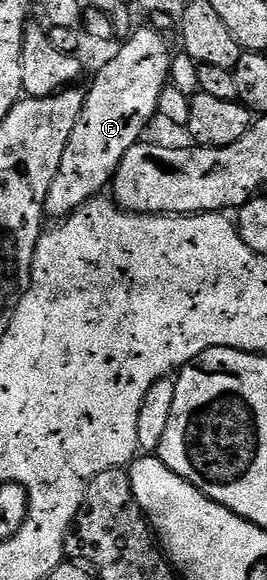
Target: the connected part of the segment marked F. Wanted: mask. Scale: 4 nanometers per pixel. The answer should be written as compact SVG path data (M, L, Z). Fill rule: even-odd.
M153 27L133 28L132 33L122 41L121 49L97 71L92 86L87 86L82 115L78 115L78 123L74 123L74 131L70 131L66 151L62 151L62 163L58 163L58 175L54 175L54 183L50 183L50 191L46 195L44 212L49 218L68 217L75 209L82 208L88 200L91 202L99 198L103 194L100 192L103 189L105 192L111 186L112 177L126 151L141 144L143 137L140 136L151 123L152 116L157 116L158 99L172 76L174 49L168 46L166 38L168 37L163 32Z

